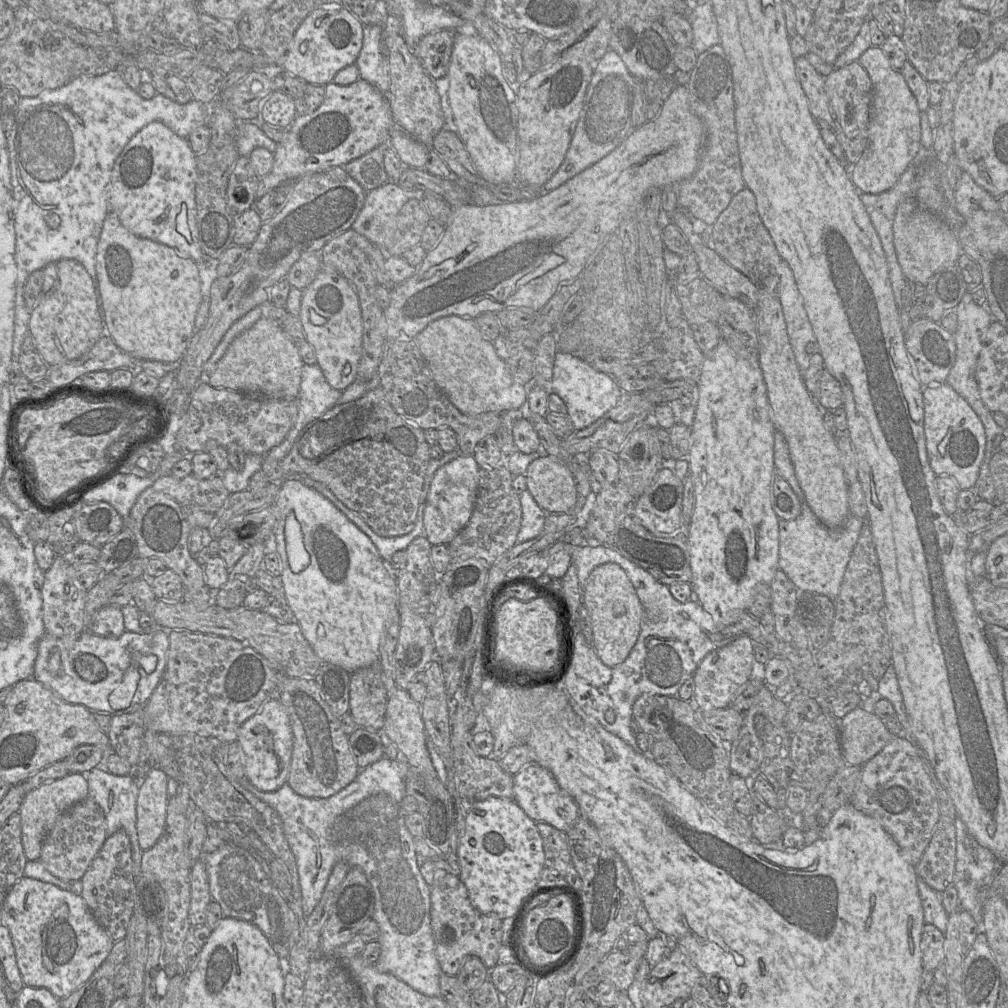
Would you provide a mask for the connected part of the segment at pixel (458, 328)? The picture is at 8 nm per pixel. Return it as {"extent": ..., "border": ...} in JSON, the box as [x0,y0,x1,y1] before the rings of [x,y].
{"extent":[414,317,529,414],"border":[[[441,317],[429,323],[414,339],[436,385],[463,414],[524,409],[529,386],[513,381],[505,360],[498,357],[492,341],[482,334],[475,319]]]}

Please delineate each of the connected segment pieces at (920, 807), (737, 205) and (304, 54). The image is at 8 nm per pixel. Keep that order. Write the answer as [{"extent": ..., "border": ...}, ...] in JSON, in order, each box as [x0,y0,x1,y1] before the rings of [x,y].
[{"extent":[850,737,940,866],"border":[[[895,737],[878,754],[861,767],[858,785],[850,803],[862,813],[877,820],[900,848],[904,860],[916,866],[924,854],[940,813],[936,792],[919,757],[919,748],[905,737]]]},{"extent":[711,187,782,294],"border":[[[747,187],[739,191],[711,226],[712,249],[729,265],[749,278],[761,291],[778,294],[779,264],[782,258],[758,214],[754,194]]]},{"extent":[276,5,363,85],"border":[[[346,5],[319,7],[298,26],[283,61],[276,65],[307,83],[327,85],[338,71],[356,63],[363,45],[363,26]]]}]

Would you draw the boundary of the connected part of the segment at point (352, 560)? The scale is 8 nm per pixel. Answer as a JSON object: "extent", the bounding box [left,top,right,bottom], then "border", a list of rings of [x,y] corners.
{"extent":[264,479,398,673],"border":[[[287,479],[281,484],[274,507],[277,512],[277,522],[274,528],[274,534],[264,542],[264,554],[277,552],[280,556],[282,563],[280,578],[285,597],[294,614],[294,621],[300,625],[304,637],[322,663],[331,663],[340,666],[350,673],[361,668],[378,664],[380,659],[379,649],[381,635],[385,627],[388,613],[392,609],[395,609],[395,606],[398,606],[398,588],[396,577],[384,567],[383,559],[379,555],[375,545],[370,538],[351,522],[330,500],[313,488],[307,487],[297,480]]]}

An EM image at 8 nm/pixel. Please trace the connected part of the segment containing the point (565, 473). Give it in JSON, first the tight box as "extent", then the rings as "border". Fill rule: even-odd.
{"extent":[524,456,576,512],"border":[[[540,456],[529,464],[524,476],[527,490],[544,512],[572,511],[576,502],[576,486],[566,459]]]}

